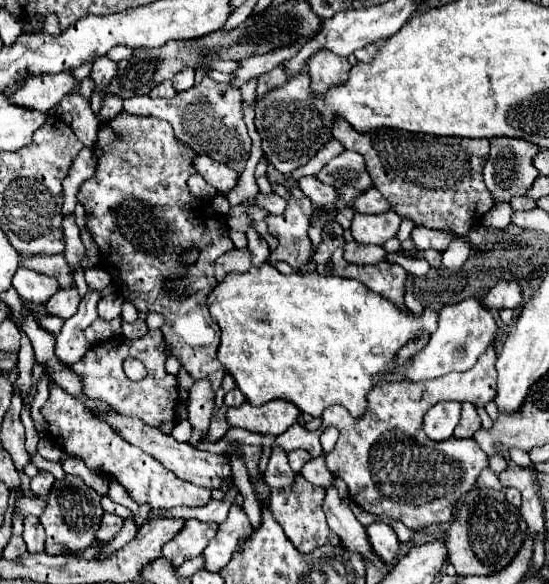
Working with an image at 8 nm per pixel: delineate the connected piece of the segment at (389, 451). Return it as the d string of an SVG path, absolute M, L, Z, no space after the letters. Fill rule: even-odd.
M490 345L484 355L480 355L480 361L464 373L448 373L448 377L438 377L436 381L400 381L400 383L378 383L370 395L368 395L368 409L362 417L354 419L350 413L340 407L332 405L324 409L322 413L322 425L318 431L308 431L300 423L294 423L286 433L276 437L274 445L280 445L284 451L292 449L306 449L312 459L326 457L326 467L334 477L340 477L346 481L350 489L350 499L364 507L370 513L394 517L400 519L408 529L420 529L428 525L442 525L452 519L452 511L456 501L466 495L474 487L474 477L478 471L488 467L488 455L476 445L474 439L454 439L448 441L432 441L422 431L422 417L430 407L442 401L468 402L474 405L485 407L488 401L496 395L496 347ZM326 427L336 427L340 431L338 443L330 453L322 451L320 435Z

